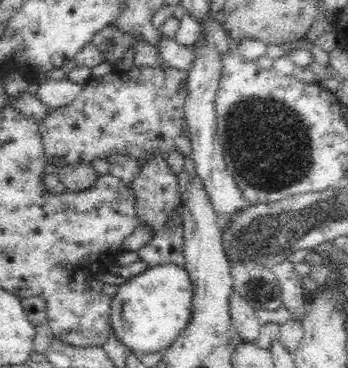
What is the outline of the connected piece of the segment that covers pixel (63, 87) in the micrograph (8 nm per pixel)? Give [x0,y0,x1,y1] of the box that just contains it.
[36,80,82,109]

